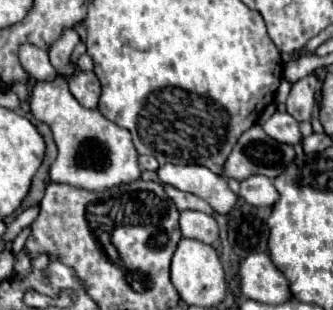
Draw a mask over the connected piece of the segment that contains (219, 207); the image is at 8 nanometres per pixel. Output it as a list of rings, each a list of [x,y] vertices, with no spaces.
[[[166,164],[166,166],[160,166],[156,172],[162,184],[168,184],[182,192],[190,192],[204,198],[218,214],[228,214],[236,204],[236,194],[228,188],[226,178],[214,174],[204,166]]]

